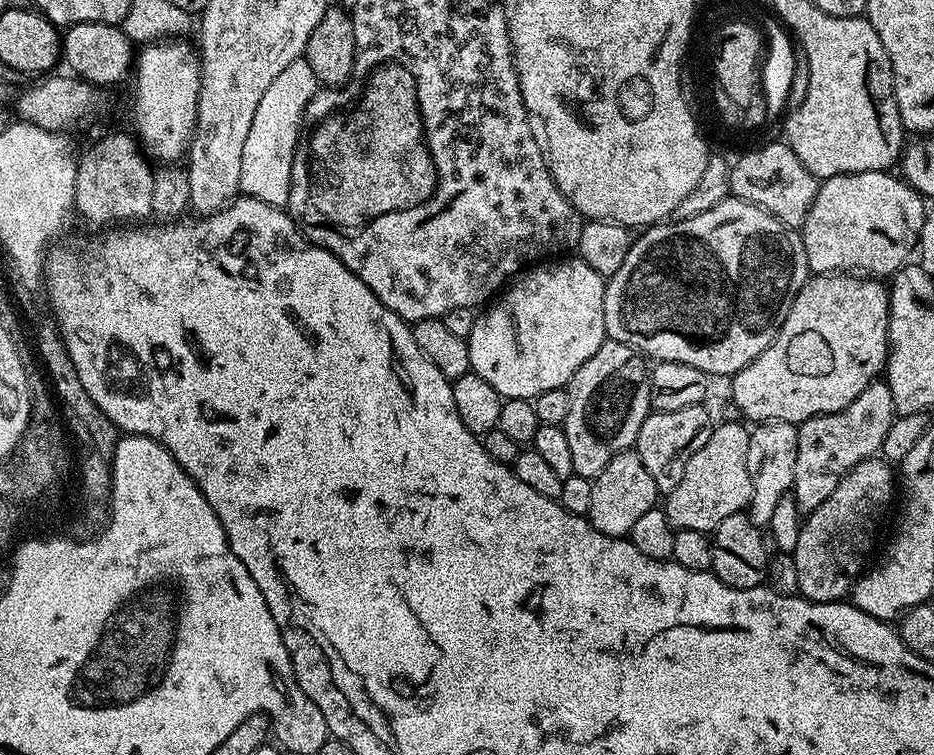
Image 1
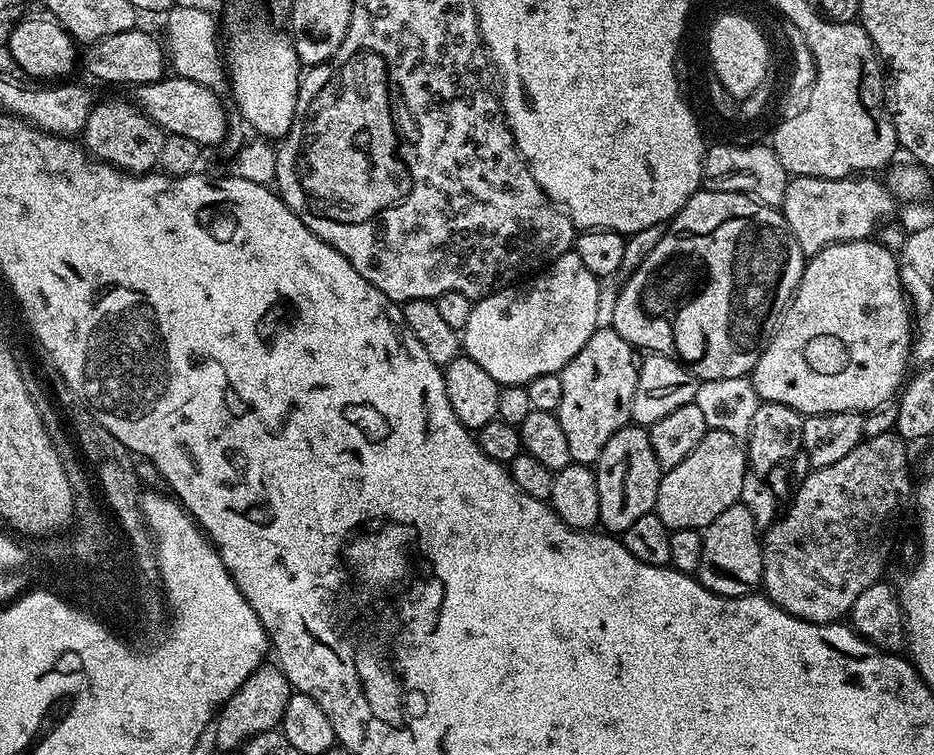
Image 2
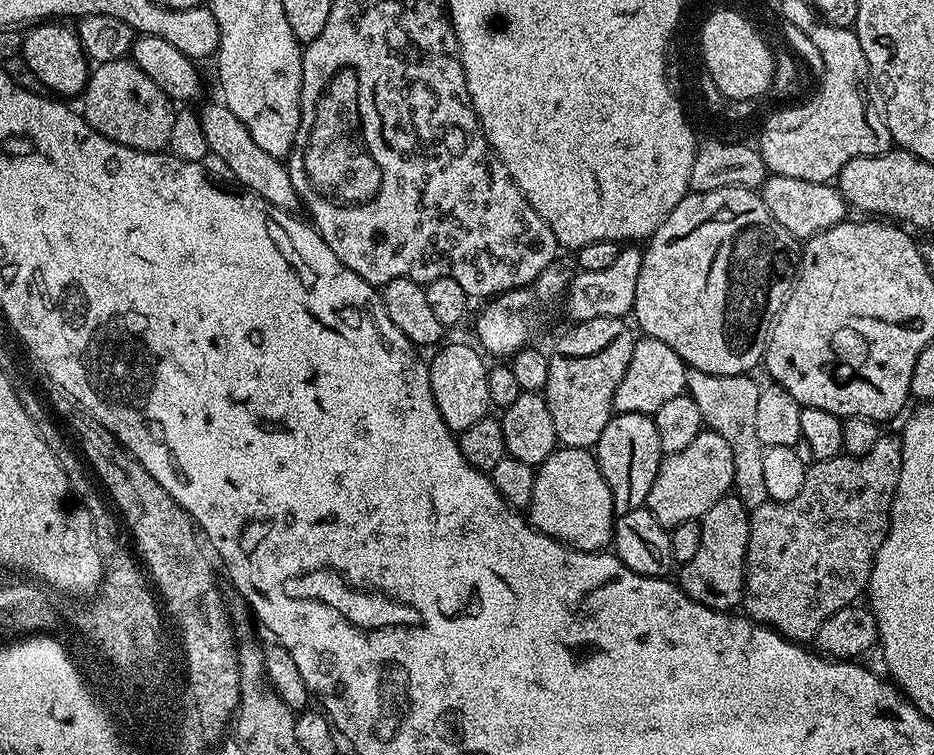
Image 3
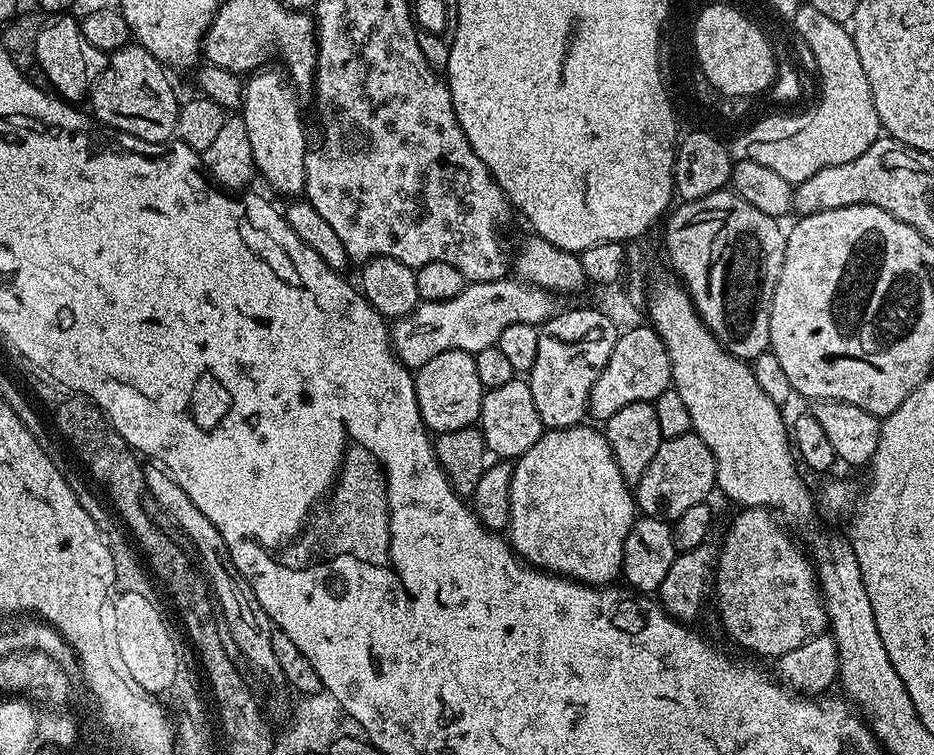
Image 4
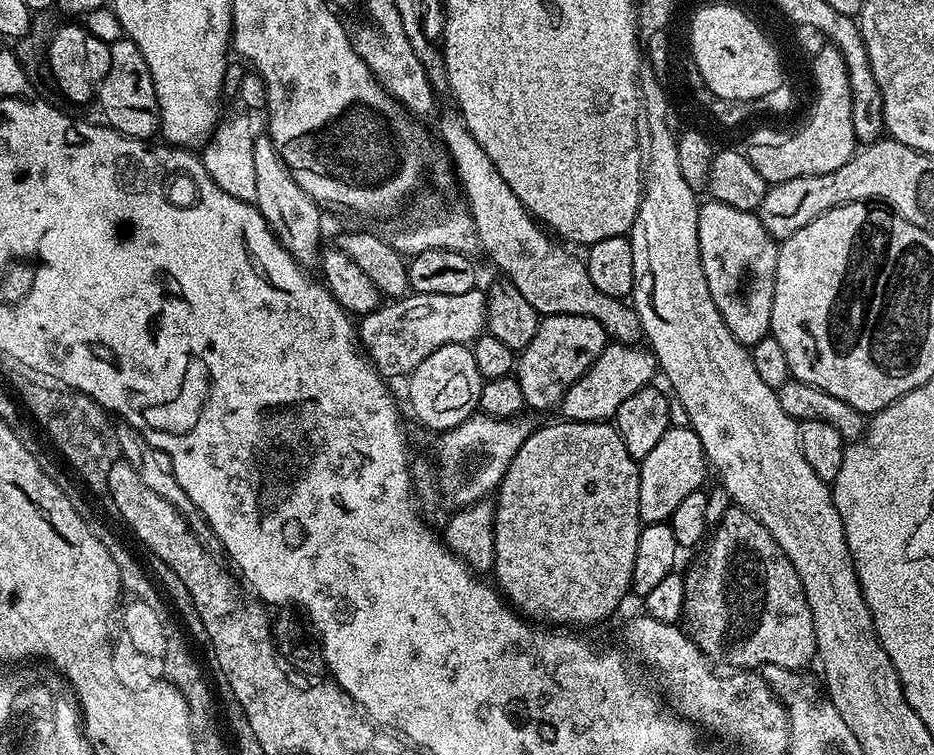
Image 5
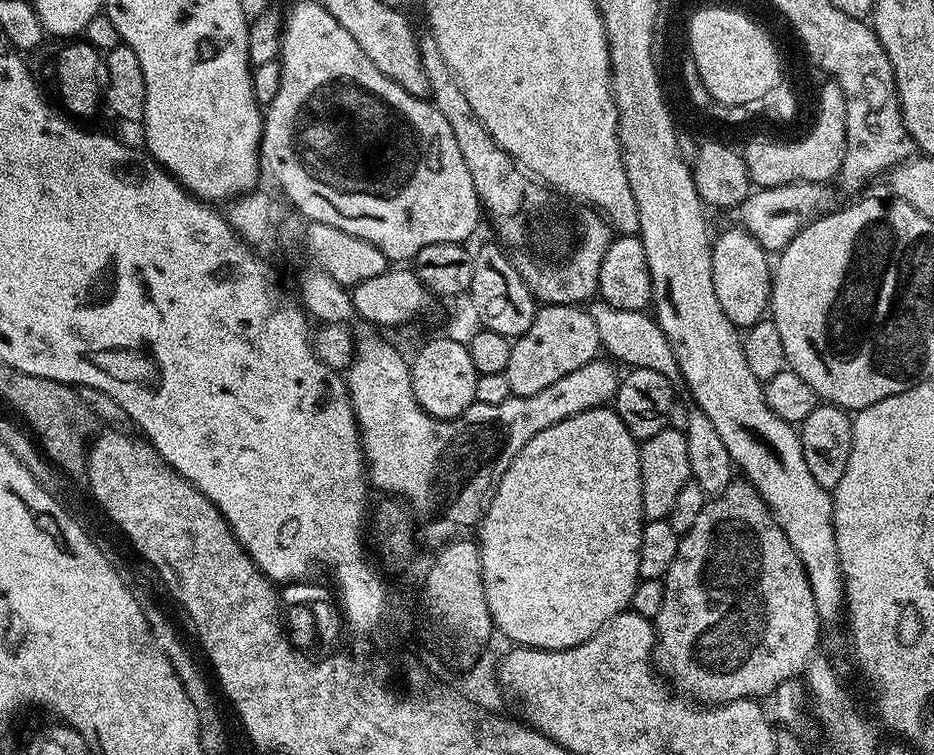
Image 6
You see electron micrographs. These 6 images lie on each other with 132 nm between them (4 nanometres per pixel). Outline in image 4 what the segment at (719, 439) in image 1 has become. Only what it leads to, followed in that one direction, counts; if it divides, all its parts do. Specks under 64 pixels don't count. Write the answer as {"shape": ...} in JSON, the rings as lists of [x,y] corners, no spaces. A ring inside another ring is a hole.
{"shape":[[[687,432],[678,438],[661,439],[658,454],[650,458],[650,466],[642,478],[634,485],[636,507],[645,516],[653,516],[669,522],[679,518],[690,506],[698,506],[709,499],[708,495],[716,488],[716,459],[698,438],[695,432]]]}

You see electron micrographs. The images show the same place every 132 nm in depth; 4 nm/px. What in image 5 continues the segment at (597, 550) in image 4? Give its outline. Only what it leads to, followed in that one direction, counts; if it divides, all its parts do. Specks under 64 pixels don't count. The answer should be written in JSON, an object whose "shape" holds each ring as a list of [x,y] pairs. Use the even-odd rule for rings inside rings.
{"shape":[[[573,420],[567,422],[559,422],[560,424],[548,424],[545,428],[537,427],[526,438],[526,442],[522,442],[522,446],[514,454],[514,458],[510,462],[510,466],[506,470],[506,474],[500,479],[500,486],[494,496],[494,503],[496,506],[496,519],[492,522],[492,529],[494,530],[494,554],[496,555],[496,563],[494,565],[495,583],[498,585],[499,591],[506,597],[509,605],[515,611],[523,614],[529,621],[537,622],[536,620],[545,620],[545,625],[548,626],[576,626],[572,624],[596,624],[599,620],[604,620],[620,603],[624,600],[624,595],[629,595],[632,586],[632,575],[634,574],[634,554],[638,554],[638,538],[640,537],[640,529],[642,521],[640,518],[640,511],[638,510],[638,498],[640,497],[640,466],[639,463],[632,457],[630,450],[626,450],[624,440],[616,431],[615,427],[608,422],[597,422],[594,424],[579,424]]]}

